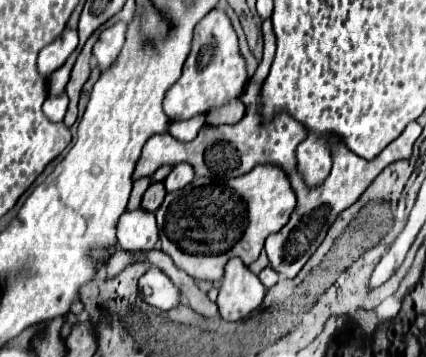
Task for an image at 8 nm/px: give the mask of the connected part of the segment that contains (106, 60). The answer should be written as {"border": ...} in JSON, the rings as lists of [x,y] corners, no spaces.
{"border":[[[116,22],[114,26],[102,30],[98,42],[94,44],[94,58],[100,70],[106,70],[116,60],[116,56],[120,54],[124,46],[124,34],[126,34],[124,22]]]}

